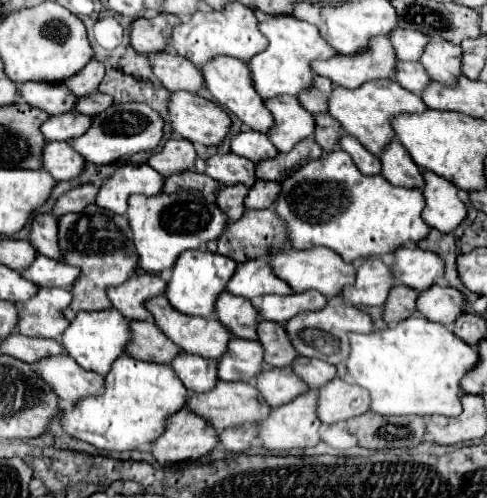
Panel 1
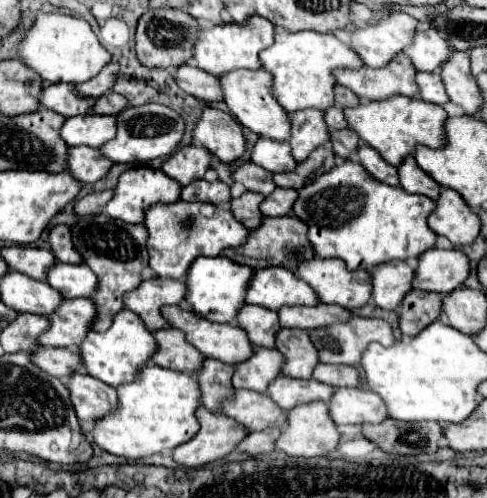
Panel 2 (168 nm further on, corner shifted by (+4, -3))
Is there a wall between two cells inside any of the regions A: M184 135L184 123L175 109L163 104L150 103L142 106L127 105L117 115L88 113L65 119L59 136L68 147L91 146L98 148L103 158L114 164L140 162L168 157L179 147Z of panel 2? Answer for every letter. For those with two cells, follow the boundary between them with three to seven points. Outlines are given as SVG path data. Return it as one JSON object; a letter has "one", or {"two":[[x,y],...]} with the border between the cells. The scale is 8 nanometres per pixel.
{"A":{"two":[[116,115],[115,135],[109,141],[97,147]]}}

